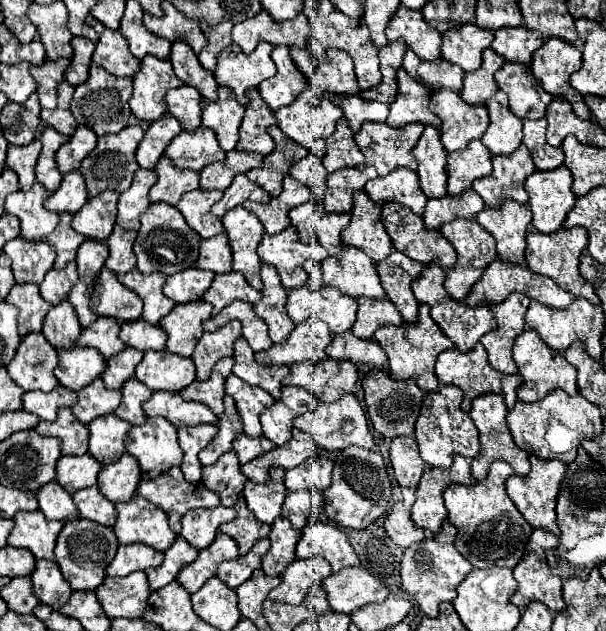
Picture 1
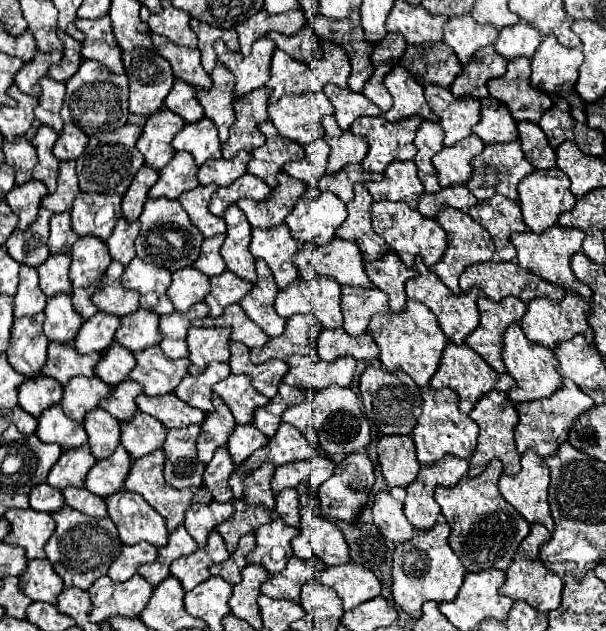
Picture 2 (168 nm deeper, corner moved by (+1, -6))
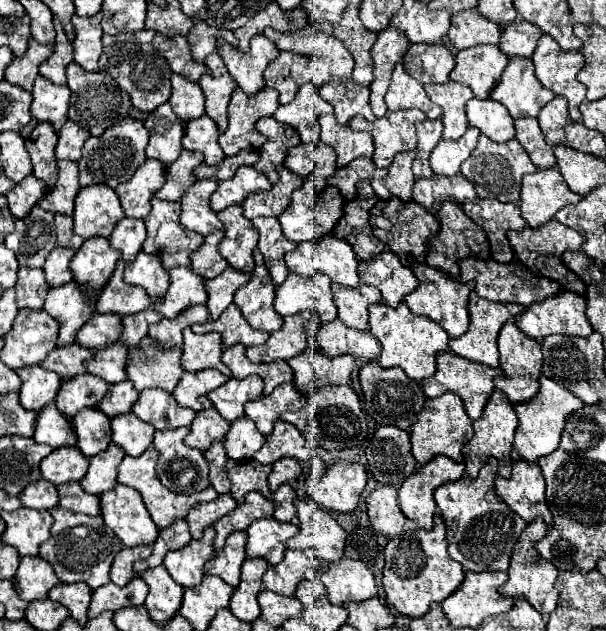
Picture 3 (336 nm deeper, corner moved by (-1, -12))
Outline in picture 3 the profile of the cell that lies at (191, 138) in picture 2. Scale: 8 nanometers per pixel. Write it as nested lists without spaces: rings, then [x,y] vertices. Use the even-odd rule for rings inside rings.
[[[200,116],[196,120],[190,120],[186,124],[186,134],[182,140],[186,150],[198,150],[204,154],[204,162],[214,166],[220,164],[224,158],[224,152],[218,144],[218,126],[210,116]]]

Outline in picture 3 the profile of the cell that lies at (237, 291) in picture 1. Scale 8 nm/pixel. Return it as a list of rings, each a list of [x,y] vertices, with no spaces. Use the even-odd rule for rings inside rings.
[[[226,268],[220,276],[206,280],[206,294],[208,294],[208,310],[212,320],[218,320],[218,316],[232,304],[236,288],[246,284],[250,280],[248,272],[240,272],[234,268]]]

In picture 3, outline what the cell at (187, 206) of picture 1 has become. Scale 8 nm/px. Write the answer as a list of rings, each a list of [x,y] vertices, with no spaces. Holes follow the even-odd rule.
[[[206,178],[196,180],[182,196],[182,214],[180,224],[188,230],[194,230],[202,236],[208,236],[208,232],[222,230],[222,222],[216,218],[216,212],[210,208],[210,196],[216,190],[218,180]]]

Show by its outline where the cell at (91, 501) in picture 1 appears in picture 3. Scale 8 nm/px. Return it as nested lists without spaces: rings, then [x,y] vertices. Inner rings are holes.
[[[66,482],[58,486],[60,506],[72,512],[82,512],[88,516],[100,516],[98,498],[92,494],[86,494],[78,482]]]

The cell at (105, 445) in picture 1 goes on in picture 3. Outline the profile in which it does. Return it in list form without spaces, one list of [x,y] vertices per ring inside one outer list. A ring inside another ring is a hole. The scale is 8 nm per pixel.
[[[84,408],[72,418],[76,432],[76,448],[84,456],[94,456],[108,448],[110,440],[110,418],[98,408]]]

